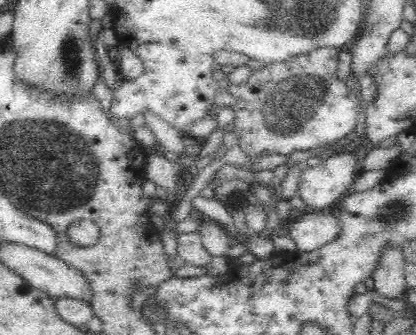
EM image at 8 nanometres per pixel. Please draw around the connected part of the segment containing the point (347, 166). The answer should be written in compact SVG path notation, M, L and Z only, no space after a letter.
M339 152L313 166L303 165L297 194L308 205L308 211L329 210L349 193L361 171L360 164L353 152Z

